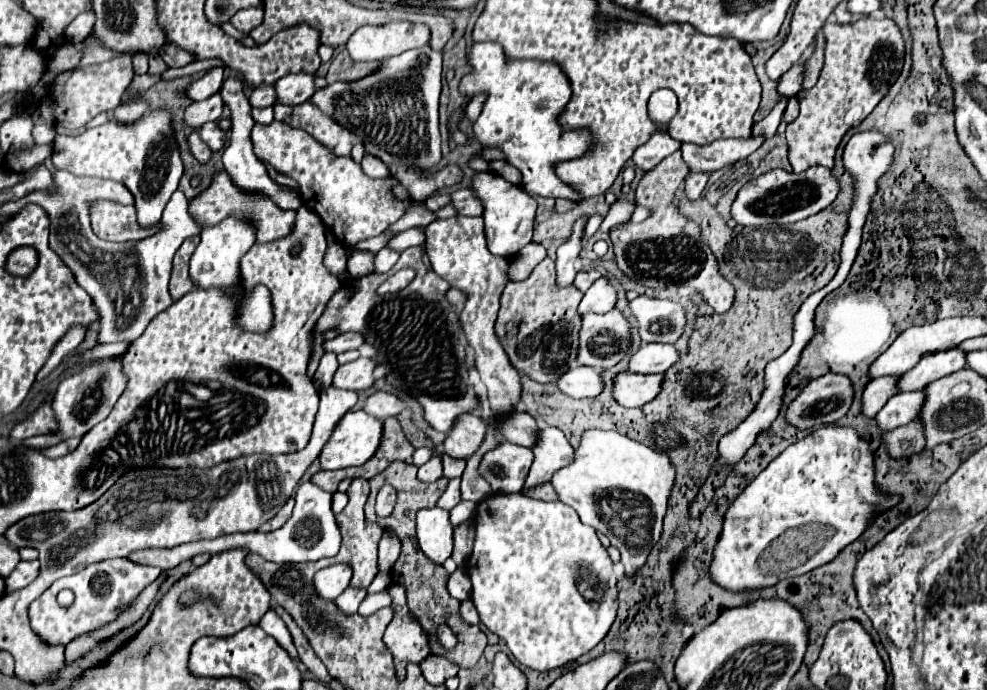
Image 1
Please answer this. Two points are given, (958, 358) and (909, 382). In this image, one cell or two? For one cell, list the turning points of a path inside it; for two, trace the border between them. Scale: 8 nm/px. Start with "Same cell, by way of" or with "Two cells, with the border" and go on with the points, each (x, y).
Same cell, by way of (952, 354)

